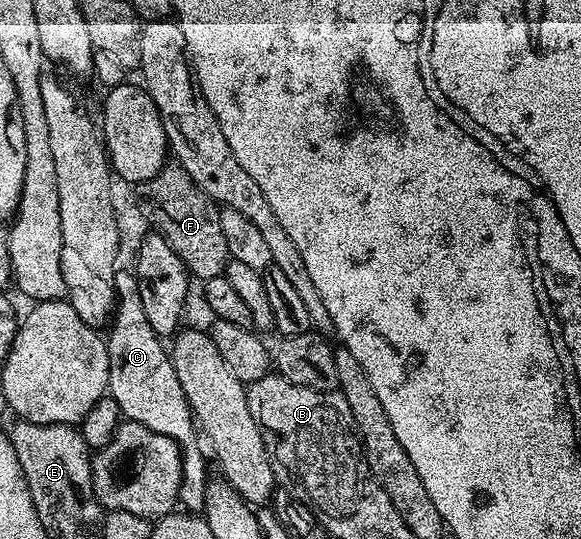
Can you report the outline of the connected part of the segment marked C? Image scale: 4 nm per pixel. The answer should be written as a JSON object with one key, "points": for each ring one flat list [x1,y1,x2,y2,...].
{"points":[[135,273,119,275,116,283,116,297,116,308,110,329,107,331,109,334,106,334,108,394,114,400,118,400,120,413,127,421,142,424,154,432,162,432,180,443,180,453,183,454,184,459,182,460,179,505,188,512,203,511,210,481,208,462,204,459,205,447,198,437,198,423,186,400,186,392,182,392,178,372,174,372,169,347,163,346,160,343,163,342,161,335,156,334,154,328,150,328,150,319,142,308,142,296,138,292]]}

